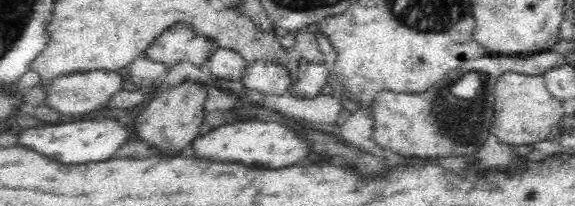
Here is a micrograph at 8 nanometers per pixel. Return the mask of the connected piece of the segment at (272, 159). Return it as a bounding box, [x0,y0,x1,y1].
[192,120,308,169]

